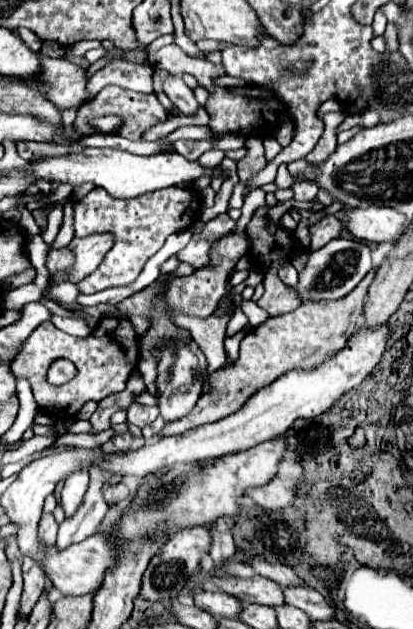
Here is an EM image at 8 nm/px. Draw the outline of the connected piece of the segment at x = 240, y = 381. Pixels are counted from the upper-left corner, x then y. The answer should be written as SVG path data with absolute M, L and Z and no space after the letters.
M372 268L362 278L362 282L344 298L320 300L320 302L306 300L294 312L268 318L258 328L252 328L240 344L238 360L232 366L218 368L210 378L212 390L200 396L198 404L188 416L184 416L184 420L176 420L176 424L166 424L162 430L162 436L174 436L190 428L196 428L200 424L216 422L228 416L230 412L236 412L236 408L240 408L240 404L244 404L244 400L252 392L256 392L256 388L270 384L272 380L276 380L276 376L292 368L314 368L314 364L324 360L328 352L336 352L336 348L344 348L348 336L352 336L352 332L360 324L360 318L364 314L366 294L374 276L376 276L376 268Z

